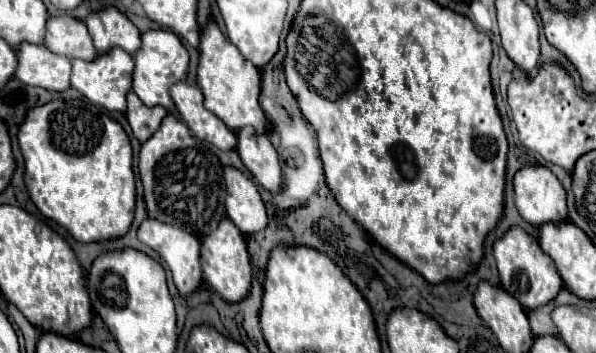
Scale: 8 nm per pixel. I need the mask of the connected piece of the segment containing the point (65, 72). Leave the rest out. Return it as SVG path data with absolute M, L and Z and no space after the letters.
M22 43L18 49L16 77L48 91L66 91L70 87L70 59L52 53L46 45Z

